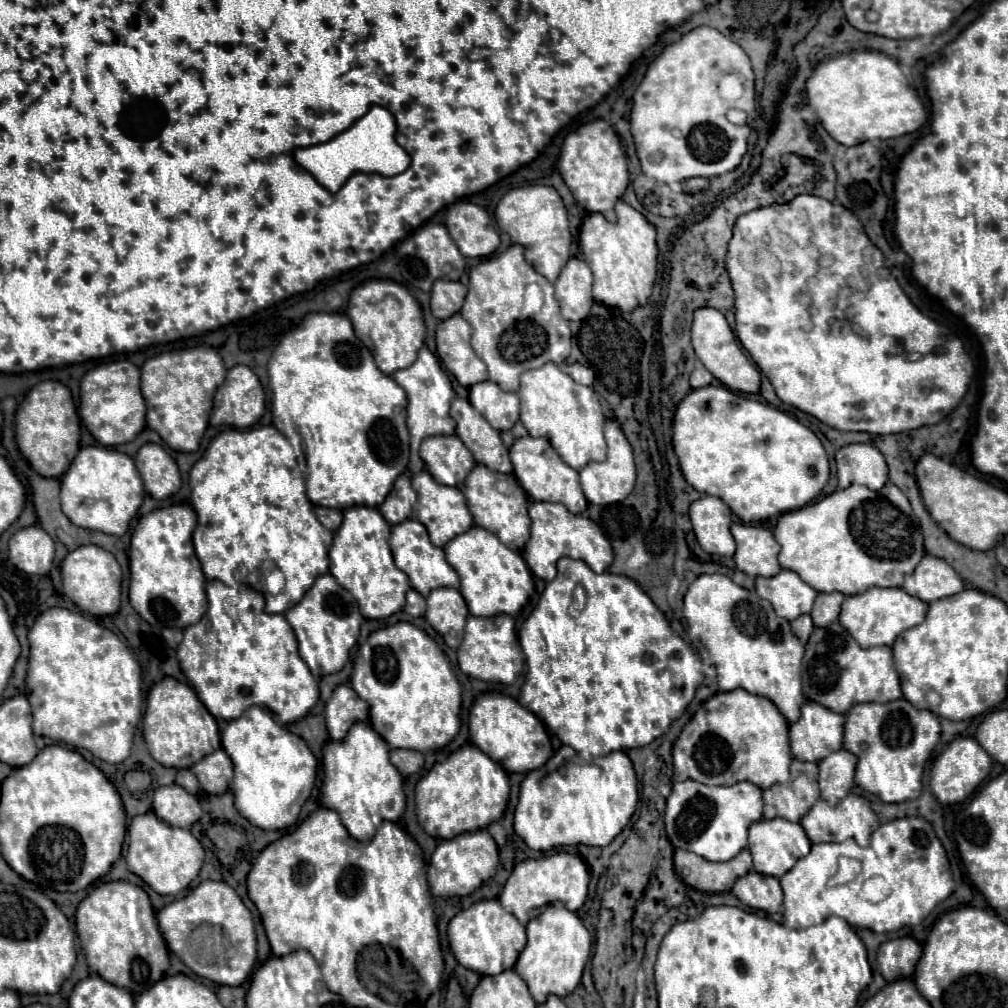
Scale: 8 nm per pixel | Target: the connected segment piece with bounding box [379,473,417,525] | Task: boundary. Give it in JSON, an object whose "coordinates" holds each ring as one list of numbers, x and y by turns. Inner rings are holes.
{"coordinates":[[403,473,397,477,391,493,387,495,387,501,383,501,379,511,383,513,383,517,389,525,397,525,413,515,415,501,417,501,417,497,411,487,411,479,409,479,409,475]]}

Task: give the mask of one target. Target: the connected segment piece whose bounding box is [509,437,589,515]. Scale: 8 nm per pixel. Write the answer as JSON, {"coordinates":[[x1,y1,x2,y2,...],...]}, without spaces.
{"coordinates":[[523,437,523,439,515,439,515,443,509,449,509,457,513,463,513,475,519,481,519,485,525,489,525,493,533,499,533,501,553,501,553,503,561,503,567,507,569,513,579,515,587,509,587,499,581,491,579,485,579,473,575,469,571,469,567,463,561,461,561,457,553,451,553,447,549,445,549,439,535,439,535,437]]}

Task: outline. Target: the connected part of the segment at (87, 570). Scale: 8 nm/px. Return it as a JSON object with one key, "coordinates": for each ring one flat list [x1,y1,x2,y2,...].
{"coordinates":[[83,545,71,551,61,563,61,579,63,579,63,593,85,613,95,617,115,615,121,603,121,567,117,559,97,547,97,545]]}

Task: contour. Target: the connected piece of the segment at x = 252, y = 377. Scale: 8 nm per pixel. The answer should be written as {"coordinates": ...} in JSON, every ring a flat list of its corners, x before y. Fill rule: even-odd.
{"coordinates":[[235,365,227,371,225,383,217,389,211,413,211,425,231,425,237,429,253,427,265,413,265,391,259,377,247,365]]}

